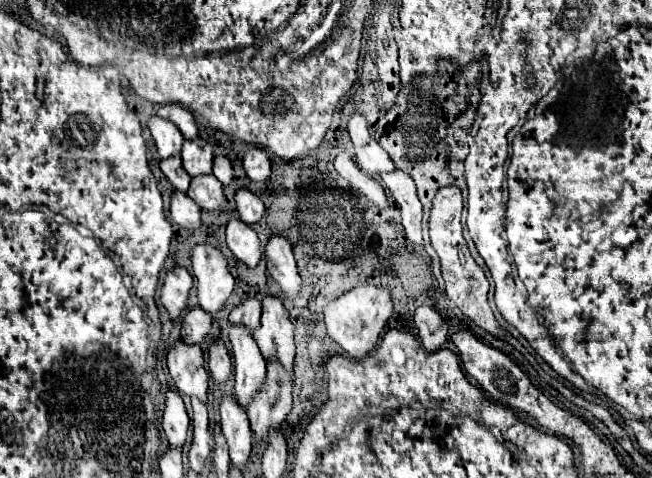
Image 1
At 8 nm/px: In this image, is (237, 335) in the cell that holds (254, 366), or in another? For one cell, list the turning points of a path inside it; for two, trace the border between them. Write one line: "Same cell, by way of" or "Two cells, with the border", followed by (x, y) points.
Same cell, by way of (239, 351)

